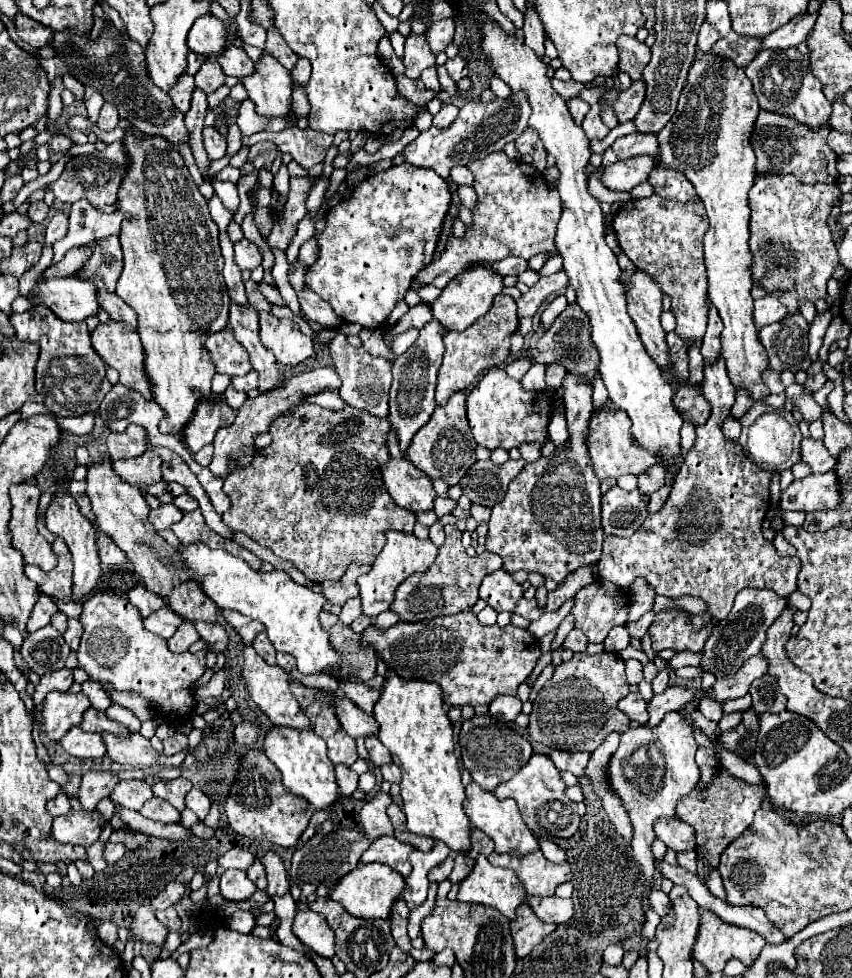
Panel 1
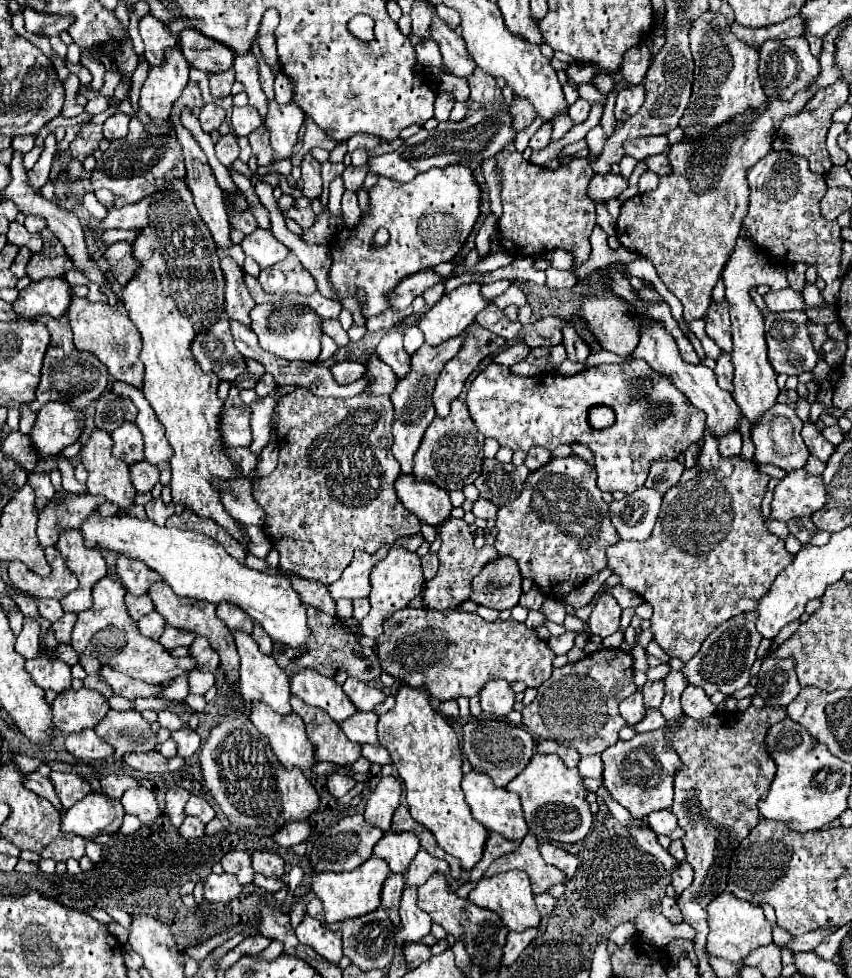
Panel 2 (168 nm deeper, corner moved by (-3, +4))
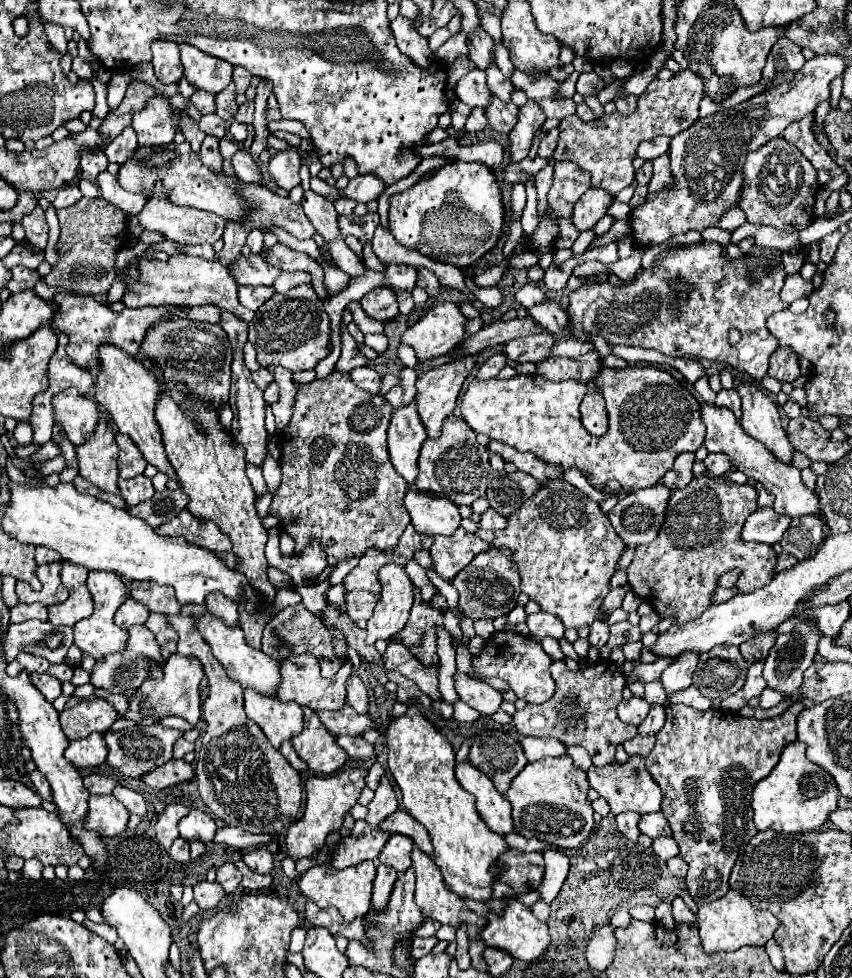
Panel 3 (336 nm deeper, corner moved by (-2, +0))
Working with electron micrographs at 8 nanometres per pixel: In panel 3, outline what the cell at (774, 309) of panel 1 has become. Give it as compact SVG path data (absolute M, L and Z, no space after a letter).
M792 274L792 276L786 276L784 288L782 288L782 292L780 292L780 298L782 298L782 302L792 304L794 300L798 300L798 298L808 298L810 294L812 294L812 282L802 280L800 274Z

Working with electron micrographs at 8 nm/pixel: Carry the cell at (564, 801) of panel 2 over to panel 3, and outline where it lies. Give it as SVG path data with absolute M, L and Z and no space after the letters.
M570 756L542 758L526 764L526 768L512 780L506 798L512 804L512 818L516 832L526 838L538 838L552 848L578 848L590 834L594 824L594 810L588 800L586 772L574 768Z

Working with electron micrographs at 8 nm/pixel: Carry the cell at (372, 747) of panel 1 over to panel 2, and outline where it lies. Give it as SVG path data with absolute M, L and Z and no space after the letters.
M371 710L367 714L363 712L355 712L351 718L343 720L339 726L341 730L345 732L345 736L351 740L351 742L357 742L357 744L379 744L377 742L377 720L379 716Z

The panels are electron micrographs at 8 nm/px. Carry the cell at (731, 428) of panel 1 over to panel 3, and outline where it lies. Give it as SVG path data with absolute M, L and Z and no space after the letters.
M710 452L706 456L704 464L706 464L706 470L710 474L716 474L716 476L722 476L722 474L726 474L730 470L730 460L722 452Z

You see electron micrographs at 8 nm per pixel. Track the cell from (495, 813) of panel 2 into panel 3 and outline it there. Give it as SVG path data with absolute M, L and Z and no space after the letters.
M466 760L464 764L456 766L456 780L466 792L474 794L476 810L490 830L502 836L514 832L512 806L506 796L494 788L492 780L486 774L482 774Z

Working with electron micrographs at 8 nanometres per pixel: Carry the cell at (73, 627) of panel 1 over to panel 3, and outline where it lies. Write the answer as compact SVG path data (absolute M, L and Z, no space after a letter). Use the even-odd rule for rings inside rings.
M26 620L20 624L10 624L8 634L4 638L4 656L8 662L16 658L18 652L30 652L36 656L46 658L48 662L64 662L68 648L72 646L72 628L68 626L54 626L52 622L40 622L40 620ZM62 632L62 644L56 650L50 650L42 644L42 640L50 634Z

